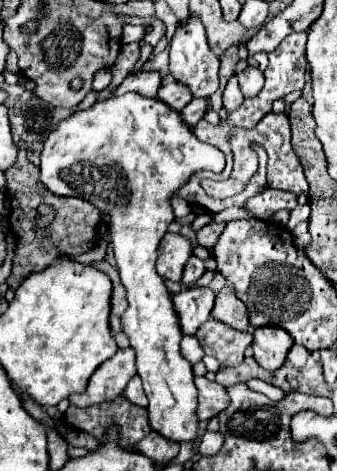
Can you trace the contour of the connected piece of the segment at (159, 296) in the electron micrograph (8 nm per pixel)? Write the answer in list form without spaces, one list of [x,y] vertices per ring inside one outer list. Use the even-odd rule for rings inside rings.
[[[125,93],[119,97],[97,101],[89,109],[77,111],[61,121],[57,129],[51,131],[51,135],[47,137],[39,165],[41,181],[51,193],[85,199],[93,203],[105,219],[109,219],[111,245],[129,301],[129,307],[123,313],[123,331],[137,353],[137,373],[143,379],[143,389],[149,397],[149,423],[151,429],[179,443],[191,441],[197,435],[197,387],[193,383],[193,367],[181,355],[181,325],[177,321],[177,311],[173,309],[171,293],[165,287],[165,279],[155,269],[155,261],[159,241],[167,233],[169,225],[175,221],[171,199],[175,197],[177,189],[181,189],[181,185],[185,185],[197,171],[207,169],[213,173],[221,173],[223,167],[225,155],[217,147],[199,141],[193,129],[189,129],[189,125],[181,121],[179,111],[169,109],[169,105],[165,105],[163,101],[141,97],[139,93]],[[93,165],[99,167],[101,173],[93,173]]]

